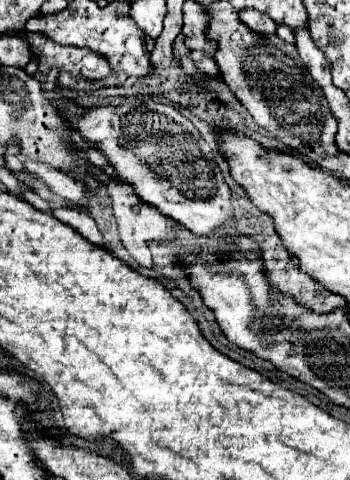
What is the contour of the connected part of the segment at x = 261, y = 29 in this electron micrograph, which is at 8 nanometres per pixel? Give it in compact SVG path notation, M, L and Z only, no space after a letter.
M245 8L245 12L239 12L239 18L241 18L241 22L245 22L251 30L255 30L259 34L265 34L265 36L275 34L275 24L271 22L269 16L265 16L261 12L253 12L253 10Z

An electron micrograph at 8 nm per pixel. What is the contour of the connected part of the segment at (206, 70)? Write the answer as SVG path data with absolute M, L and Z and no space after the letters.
M193 50L191 52L191 58L193 58L193 64L203 72L203 74L209 74L209 76L215 76L217 74L217 64L213 62L213 56L207 56L199 50Z

